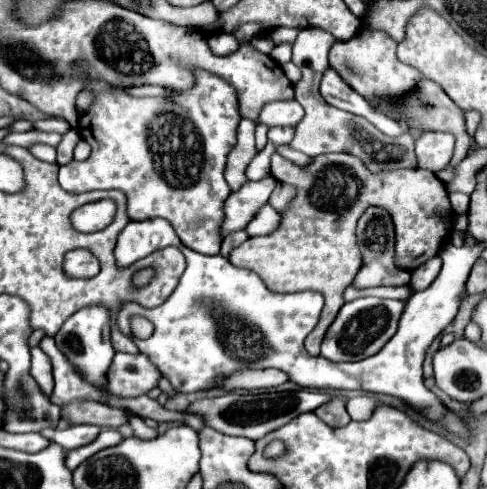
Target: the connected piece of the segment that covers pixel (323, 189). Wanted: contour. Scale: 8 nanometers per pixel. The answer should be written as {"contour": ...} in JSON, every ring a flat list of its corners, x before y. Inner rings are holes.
{"contour":[[274,153,272,155,272,177,276,181,280,181,280,183,288,183,288,185,296,187,296,195,290,201,288,209,282,213,278,229,272,235,246,239,244,245,236,247,230,253,228,259,236,267,250,269,250,271,258,273,260,279,266,283,266,287,270,291,274,291,274,293,318,291,318,293,324,295,326,303,324,303,324,309,320,313,320,321,304,341,306,351,310,355,320,355,320,343,322,343,328,327,332,325,334,317,338,315,340,307,344,305,342,293,352,283,352,279,356,277,356,273,358,273,358,269,362,265,360,251,356,247,354,229,356,229,358,217,368,207,376,205,376,207,382,207,382,209,386,209,390,213,395,229,396,265,404,267,406,271,412,271,420,263,426,263,430,257,438,255,444,239,452,231,450,217,446,221,438,217,438,215,446,213,446,211,450,211,446,185,432,171,426,171,426,169,398,169,398,171,376,173,374,175,368,169,364,169,364,165,362,165,362,161,358,157,348,155,348,153,330,153,330,155,324,155,324,157,314,157,312,165,308,165,308,167,298,167,292,161,284,159,282,155]]}

